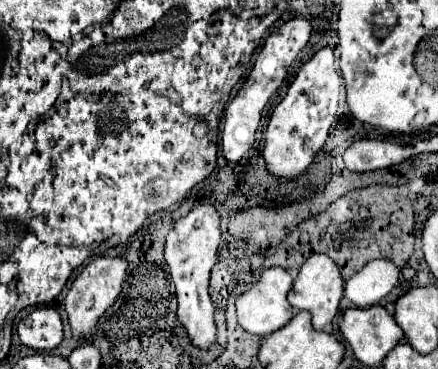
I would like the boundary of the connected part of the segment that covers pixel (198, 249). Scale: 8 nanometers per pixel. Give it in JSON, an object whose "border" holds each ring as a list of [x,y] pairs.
{"border":[[[196,205],[186,217],[174,223],[166,239],[164,257],[170,267],[172,283],[176,285],[176,299],[178,299],[176,317],[184,325],[190,343],[198,349],[210,349],[218,339],[214,323],[214,303],[208,291],[208,277],[210,269],[216,263],[218,245],[220,245],[220,217],[212,205]]]}

